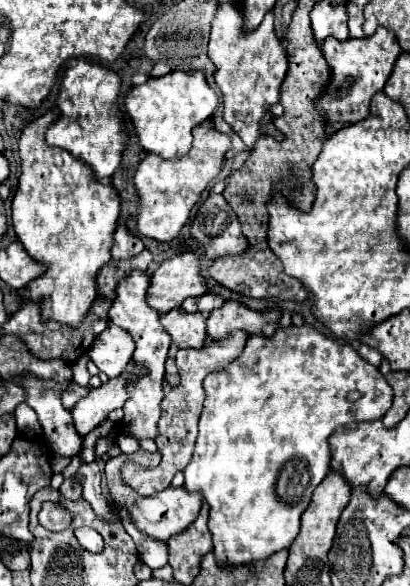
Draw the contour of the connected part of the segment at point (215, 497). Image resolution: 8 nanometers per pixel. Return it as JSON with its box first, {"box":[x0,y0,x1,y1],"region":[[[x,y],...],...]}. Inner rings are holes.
{"box":[184,326,392,568],"region":[[[288,326],[288,328],[278,328],[276,334],[272,338],[264,338],[264,336],[250,336],[246,340],[246,346],[242,350],[242,354],[228,364],[222,372],[212,372],[204,378],[204,390],[206,390],[206,400],[204,400],[204,408],[202,408],[202,416],[200,416],[200,432],[198,432],[198,440],[196,440],[196,448],[194,448],[194,456],[190,460],[190,464],[184,468],[184,488],[188,492],[200,492],[204,496],[204,500],[210,506],[210,520],[208,520],[208,530],[212,534],[212,542],[214,542],[214,556],[216,562],[224,568],[232,568],[232,566],[246,566],[250,562],[258,562],[258,560],[266,560],[270,558],[274,552],[290,548],[292,542],[298,536],[298,528],[300,528],[300,516],[302,512],[308,508],[310,496],[314,492],[314,488],[324,480],[324,476],[330,472],[330,448],[328,448],[328,436],[346,426],[346,424],[354,424],[354,422],[374,422],[380,420],[388,408],[392,406],[392,388],[390,384],[384,380],[384,376],[380,374],[380,370],[372,364],[368,364],[366,360],[362,360],[358,356],[358,352],[344,342],[336,342],[332,338],[326,338],[324,334],[316,332],[312,326]]]}

